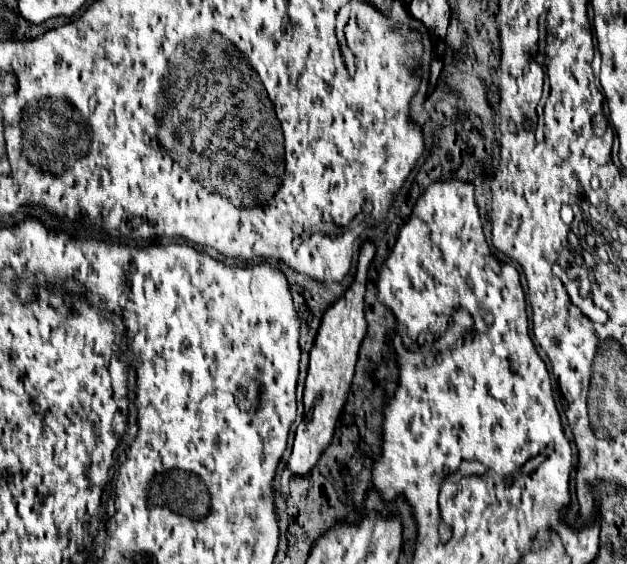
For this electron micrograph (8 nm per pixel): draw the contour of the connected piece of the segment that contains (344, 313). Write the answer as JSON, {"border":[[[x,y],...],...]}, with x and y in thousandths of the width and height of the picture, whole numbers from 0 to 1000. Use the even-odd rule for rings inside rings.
{"border":[[[582,431],[573,449],[573,470],[569,470],[569,488],[566,488],[563,505],[515,559],[515,573],[509,580],[509,590],[506,590],[499,619],[496,619],[493,661],[490,661],[490,676],[486,676],[486,697],[483,697],[486,736],[474,757],[474,775],[470,775],[467,803],[461,814],[464,846],[486,846],[506,824],[515,800],[525,793],[534,757],[541,750],[541,739],[550,725],[550,711],[553,711],[560,676],[566,665],[573,615],[585,590],[582,505],[585,505],[585,480],[595,463],[595,452],[598,452],[598,438],[592,431]]]}

